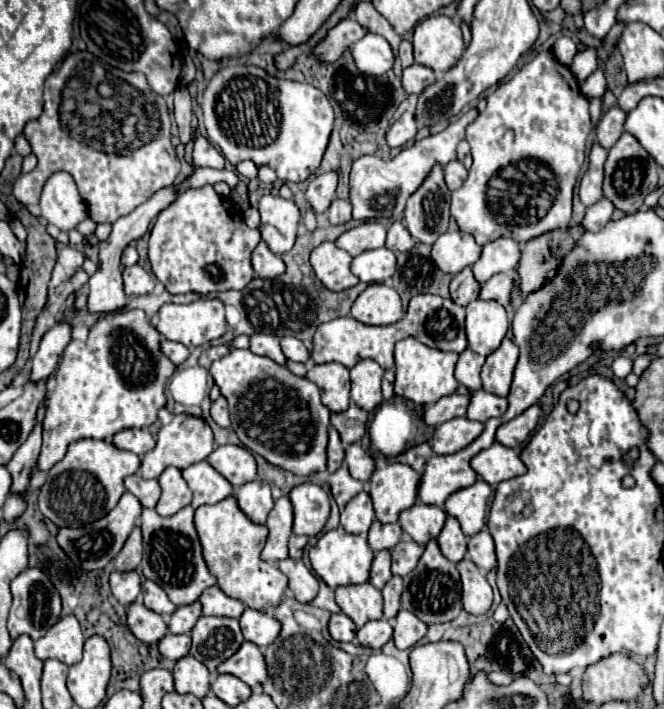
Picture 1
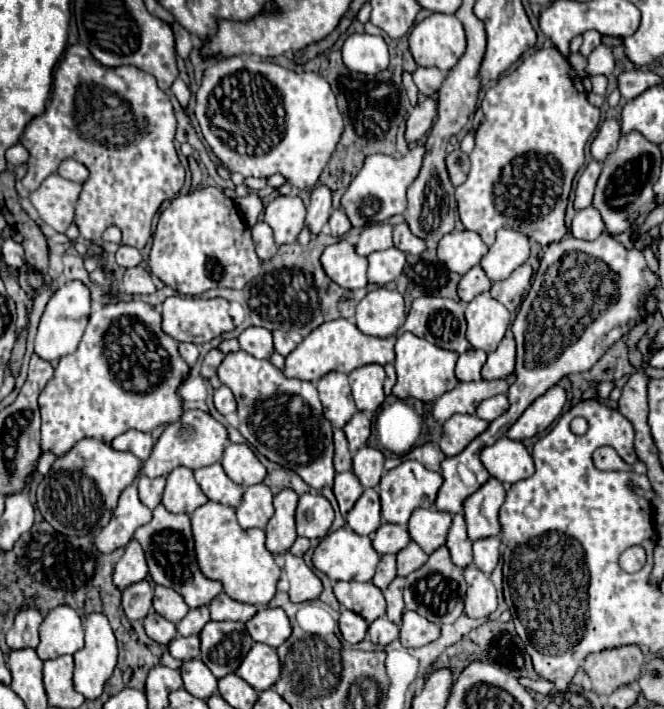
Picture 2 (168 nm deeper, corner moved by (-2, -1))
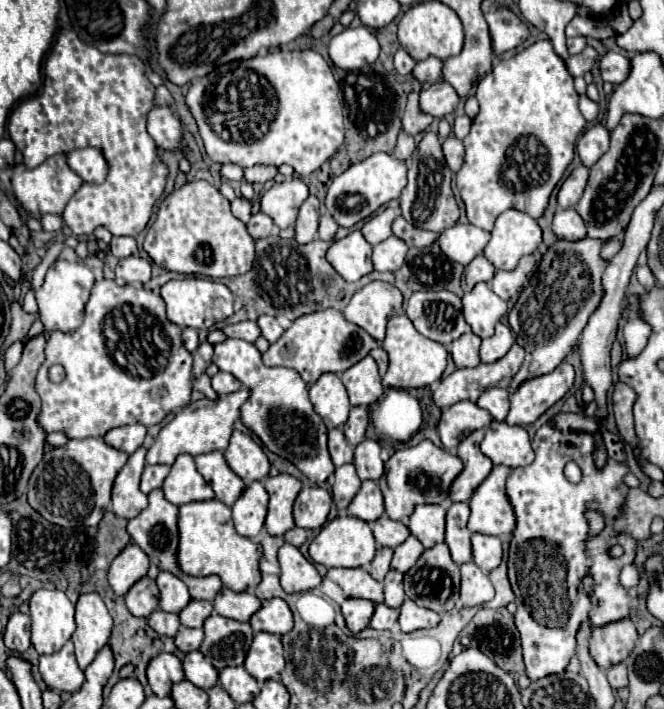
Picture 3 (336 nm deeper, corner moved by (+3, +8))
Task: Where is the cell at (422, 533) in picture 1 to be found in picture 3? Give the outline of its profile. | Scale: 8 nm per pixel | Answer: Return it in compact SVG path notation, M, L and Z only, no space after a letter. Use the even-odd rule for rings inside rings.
M416 505L414 513L408 517L408 529L426 549L430 549L444 541L444 517L444 505Z

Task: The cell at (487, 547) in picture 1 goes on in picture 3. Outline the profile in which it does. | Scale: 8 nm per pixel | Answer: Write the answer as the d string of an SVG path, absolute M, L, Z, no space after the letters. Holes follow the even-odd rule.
M472 533L472 555L474 563L484 571L490 573L500 565L502 559L502 541L494 535Z

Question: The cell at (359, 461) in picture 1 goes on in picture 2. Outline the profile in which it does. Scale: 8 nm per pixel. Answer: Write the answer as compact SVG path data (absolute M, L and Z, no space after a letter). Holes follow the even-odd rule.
M363 446L353 456L353 472L363 488L377 488L383 474L383 454L377 448Z

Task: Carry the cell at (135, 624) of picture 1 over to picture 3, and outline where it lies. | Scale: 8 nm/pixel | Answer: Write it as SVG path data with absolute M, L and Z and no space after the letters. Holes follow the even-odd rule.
M156 609L150 613L148 617L148 625L160 633L160 635L168 635L168 637L174 637L178 633L178 627L180 627L180 619L178 615L174 613L166 613L162 609Z

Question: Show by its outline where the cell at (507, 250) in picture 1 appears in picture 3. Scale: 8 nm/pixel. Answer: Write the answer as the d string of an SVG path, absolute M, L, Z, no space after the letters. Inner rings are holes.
M504 211L492 229L492 237L484 247L484 257L496 269L514 269L522 255L530 255L542 241L536 219L520 211Z

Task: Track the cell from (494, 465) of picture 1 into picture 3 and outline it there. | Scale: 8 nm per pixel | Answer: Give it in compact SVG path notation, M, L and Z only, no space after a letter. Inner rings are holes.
M492 421L486 429L484 441L480 443L480 451L494 465L506 465L510 469L524 467L534 461L534 451L530 447L526 429L498 421Z

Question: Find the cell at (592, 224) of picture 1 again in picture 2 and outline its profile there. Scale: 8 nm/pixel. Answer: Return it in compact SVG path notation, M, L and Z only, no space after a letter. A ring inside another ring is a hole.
M595 208L579 210L571 222L571 236L579 240L595 240L603 234L605 224L601 220L601 214Z

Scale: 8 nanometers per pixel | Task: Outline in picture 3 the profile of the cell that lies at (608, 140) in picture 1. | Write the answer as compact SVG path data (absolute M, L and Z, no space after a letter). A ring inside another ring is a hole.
M596 123L594 127L586 129L586 133L578 139L576 151L582 163L590 167L592 163L596 163L596 159L600 159L600 155L608 151L608 145L610 145L610 131L606 129L606 125Z

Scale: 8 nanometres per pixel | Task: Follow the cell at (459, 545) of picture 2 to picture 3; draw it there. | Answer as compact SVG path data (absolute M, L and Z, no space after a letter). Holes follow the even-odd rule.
M452 503L446 513L446 543L450 547L452 559L462 565L472 559L470 549L470 531L466 529L470 509L468 503Z

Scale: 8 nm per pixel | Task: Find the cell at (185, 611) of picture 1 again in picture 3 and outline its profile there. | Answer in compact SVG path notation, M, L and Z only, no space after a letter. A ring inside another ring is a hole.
M192 599L182 611L180 611L180 623L184 627L202 627L206 617L212 613L212 603L210 601L196 601Z

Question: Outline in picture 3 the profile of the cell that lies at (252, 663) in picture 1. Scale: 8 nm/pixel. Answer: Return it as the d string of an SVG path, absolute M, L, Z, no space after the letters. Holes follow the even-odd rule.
M256 633L244 659L244 669L260 683L282 673L284 655L280 637L270 633Z

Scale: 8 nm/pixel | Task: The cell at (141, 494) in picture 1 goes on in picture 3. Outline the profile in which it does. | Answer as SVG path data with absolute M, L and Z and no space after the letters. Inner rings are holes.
M146 465L144 473L142 473L142 479L140 479L140 491L150 493L152 489L162 487L168 471L170 471L168 465Z

